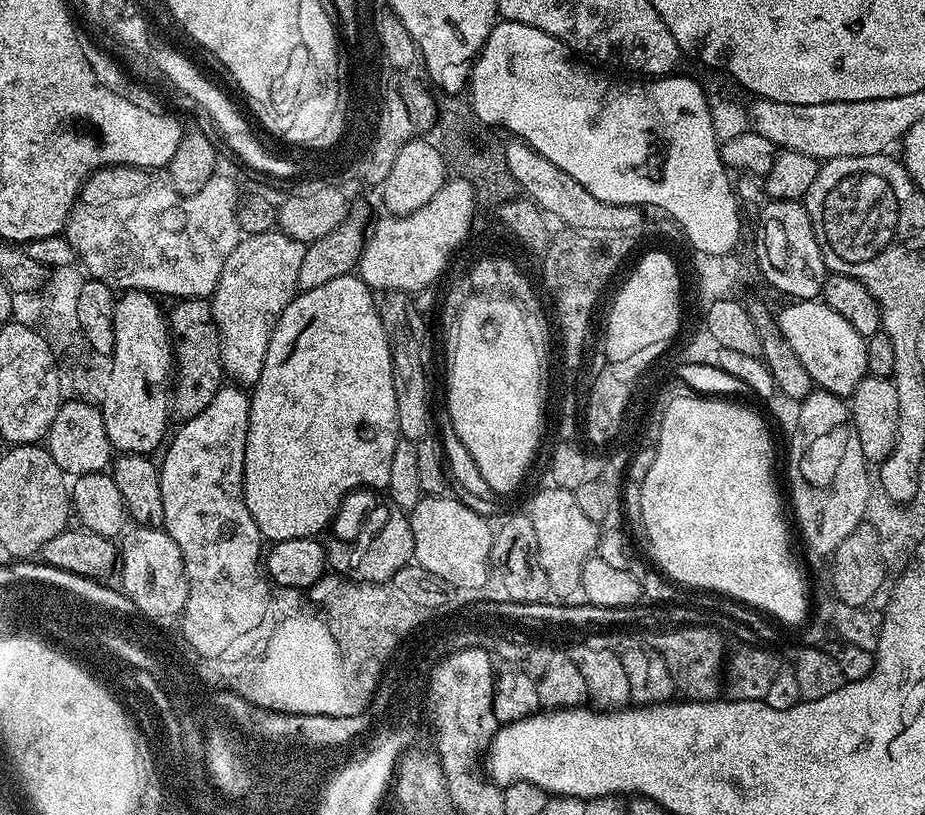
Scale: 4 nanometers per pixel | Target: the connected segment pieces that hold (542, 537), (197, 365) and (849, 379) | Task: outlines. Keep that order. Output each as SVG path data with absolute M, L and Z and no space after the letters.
M547 487L534 493L528 504L534 522L536 549L553 593L575 593L580 587L582 566L586 566L591 556L597 555L602 532L579 508L573 489Z
M180 298L167 313L168 327L174 341L174 387L171 389L170 409L177 421L183 422L202 414L225 379L224 367L220 365L220 335L212 317L212 306L204 298Z
M793 299L781 312L778 312L776 325L782 330L786 342L790 342L790 350L794 350L794 354L798 354L798 358L802 361L802 366L806 366L813 385L817 389L833 392L835 396L841 398L848 398L858 386L858 382L862 382L862 378L869 375L866 362L867 339L862 334L858 334L858 330L854 330L854 326L850 326L850 322L846 322L846 318L842 318L842 314L830 310L830 306L825 304L823 299Z

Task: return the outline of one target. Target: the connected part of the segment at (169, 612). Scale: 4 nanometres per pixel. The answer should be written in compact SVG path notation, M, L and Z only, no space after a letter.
M136 526L133 529L132 533L129 531L123 537L124 544L122 540L118 548L119 587L130 598L130 602L134 602L141 617L149 616L152 620L179 617L188 597L188 574L182 550L178 550L174 538L170 538L163 527Z

